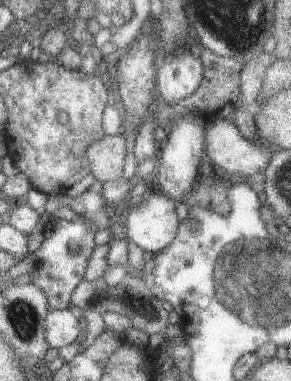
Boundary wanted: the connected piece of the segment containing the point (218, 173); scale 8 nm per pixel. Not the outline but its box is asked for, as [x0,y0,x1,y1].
[176,160,232,218]

